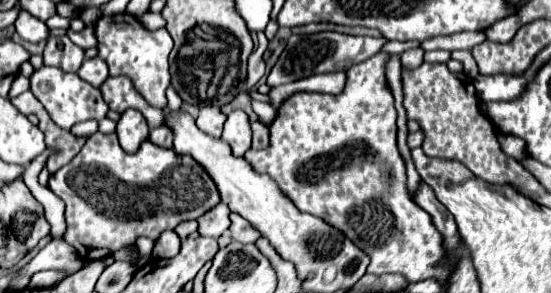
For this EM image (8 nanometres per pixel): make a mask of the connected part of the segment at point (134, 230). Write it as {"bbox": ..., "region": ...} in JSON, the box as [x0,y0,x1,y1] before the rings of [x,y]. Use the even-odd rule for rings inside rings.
{"bbox":[47,133,221,261],"region":[[[95,133],[91,135],[83,149],[57,173],[49,177],[47,187],[65,201],[65,217],[67,217],[67,229],[63,233],[63,239],[79,251],[79,257],[85,261],[105,259],[113,255],[115,251],[133,245],[137,237],[151,237],[159,239],[159,235],[167,229],[175,229],[185,219],[197,219],[199,215],[213,209],[221,199],[215,181],[205,173],[205,169],[191,157],[191,155],[177,155],[175,149],[159,147],[151,141],[143,141],[139,151],[129,155],[121,149],[117,141],[117,133]],[[145,191],[157,191],[163,193],[163,203],[157,203],[155,207],[149,207],[143,199]]]}

